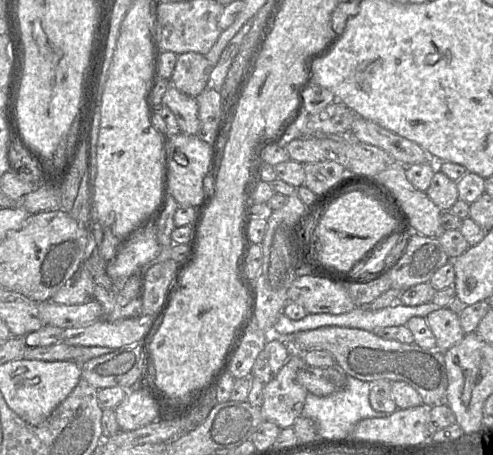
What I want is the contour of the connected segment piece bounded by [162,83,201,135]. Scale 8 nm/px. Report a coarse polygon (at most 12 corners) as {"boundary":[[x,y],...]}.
{"boundary":[[170,83],[162,104],[173,112],[182,133],[200,135],[194,97]]}

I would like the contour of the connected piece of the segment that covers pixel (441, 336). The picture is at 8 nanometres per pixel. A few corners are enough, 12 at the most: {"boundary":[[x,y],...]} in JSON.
{"boundary":[[448,307],[426,321],[437,349],[446,351],[466,335],[459,316]]}

